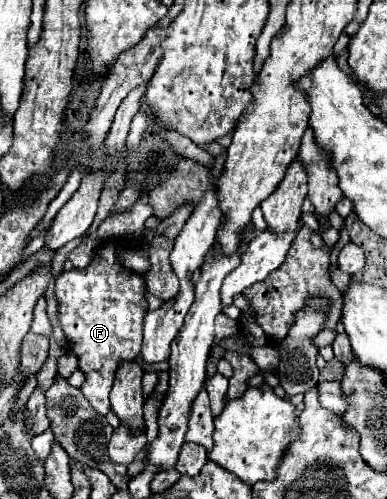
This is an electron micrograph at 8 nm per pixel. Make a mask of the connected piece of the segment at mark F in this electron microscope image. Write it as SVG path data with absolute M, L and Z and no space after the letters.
M105 240L87 268L61 272L55 280L55 300L67 348L79 358L79 370L85 374L79 390L103 416L111 410L109 392L119 364L135 360L141 352L143 316L149 306L145 300L145 278L127 270L117 258L119 250L133 250L135 246L131 240Z

